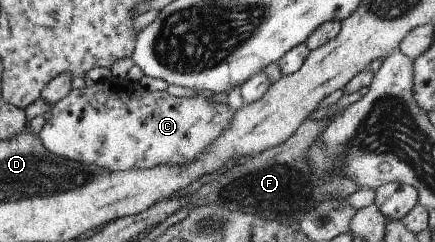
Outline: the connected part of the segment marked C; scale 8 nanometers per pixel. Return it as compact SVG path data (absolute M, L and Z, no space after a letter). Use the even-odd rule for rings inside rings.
M109 76L100 81L97 81L93 86L80 89L71 89L69 93L50 108L50 117L45 121L39 130L39 139L41 144L51 154L58 157L69 159L70 161L77 161L78 163L85 163L88 165L96 165L108 171L126 171L127 169L150 169L154 165L182 165L182 163L190 163L194 159L200 157L200 153L228 127L228 120L234 117L237 109L229 108L226 103L214 103L207 101L206 97L201 95L194 95L191 97L176 97L168 94L166 91L149 91L141 86L137 81L128 80L128 78L116 78Z

